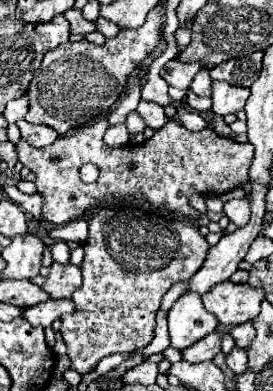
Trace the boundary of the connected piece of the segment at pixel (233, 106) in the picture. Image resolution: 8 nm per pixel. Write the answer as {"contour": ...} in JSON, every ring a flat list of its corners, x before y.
{"contour":[[213,82,213,114,217,116,227,116,227,114,235,114,239,112,245,102,249,98,249,90,247,88,237,88,225,82]]}

